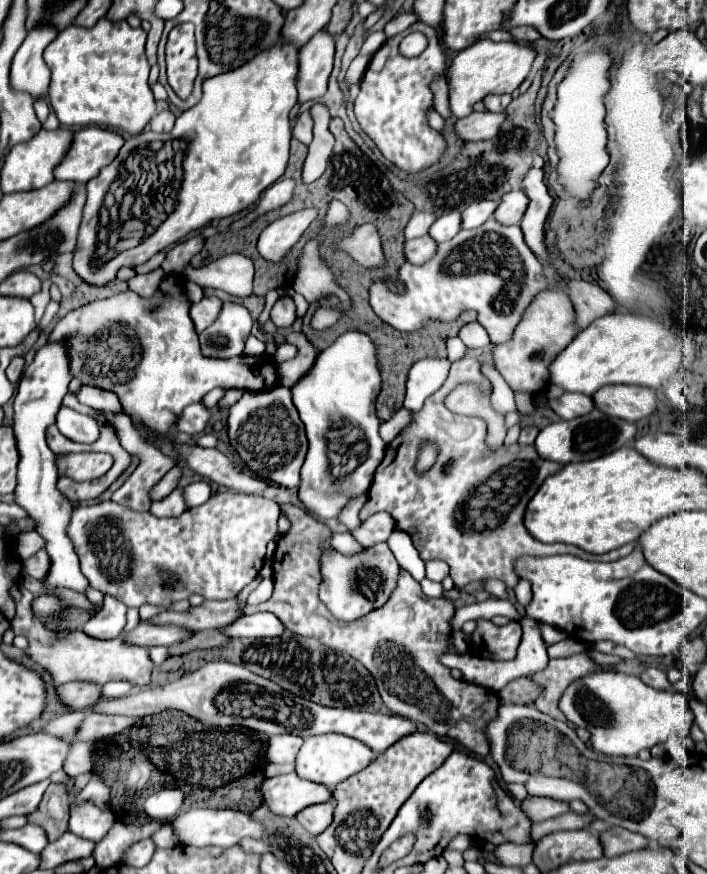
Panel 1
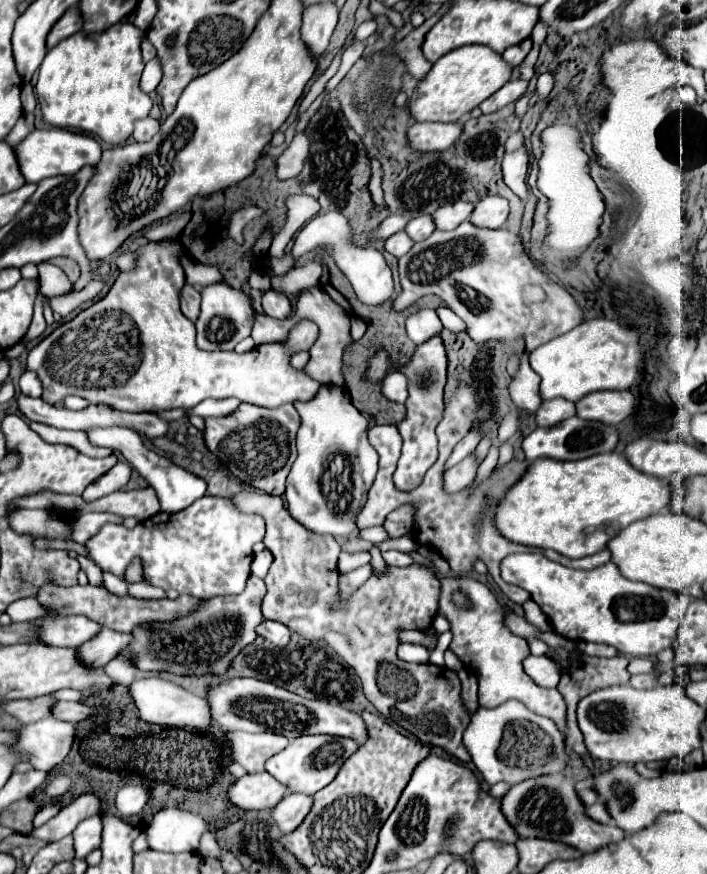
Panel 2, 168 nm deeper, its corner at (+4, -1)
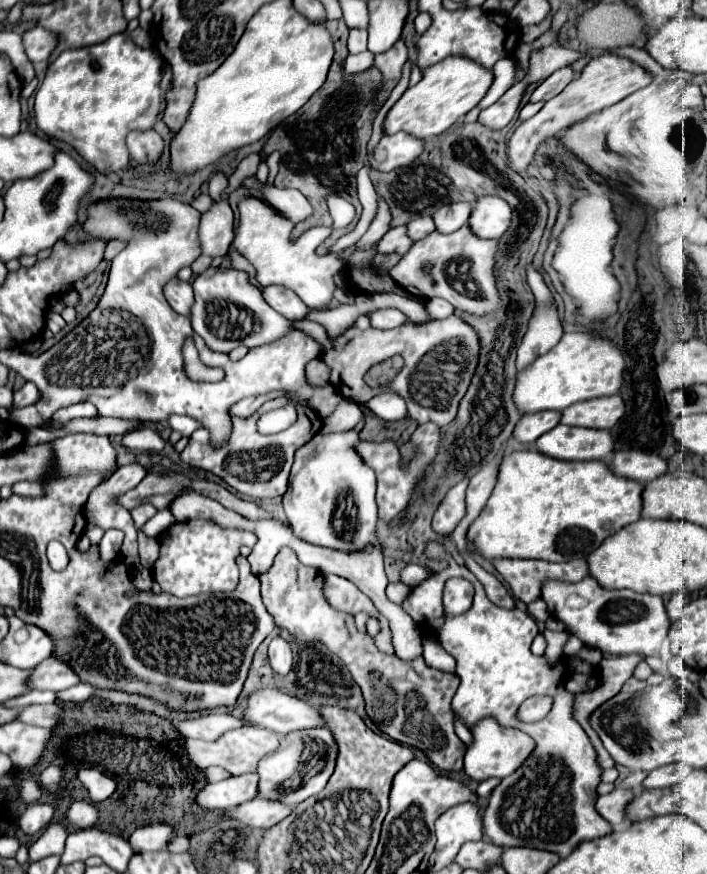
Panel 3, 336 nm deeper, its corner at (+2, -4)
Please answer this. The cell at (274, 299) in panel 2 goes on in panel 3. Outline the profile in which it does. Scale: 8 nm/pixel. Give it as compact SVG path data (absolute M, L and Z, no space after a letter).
M278 285L264 287L262 297L276 313L280 313L282 317L286 317L290 321L302 319L310 311L292 291L286 291L284 287L278 287Z

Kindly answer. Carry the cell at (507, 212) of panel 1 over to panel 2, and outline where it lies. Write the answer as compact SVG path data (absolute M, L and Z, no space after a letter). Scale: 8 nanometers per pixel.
M486 196L476 204L476 208L470 216L470 222L480 228L502 228L508 218L508 212L510 212L510 208L508 208L506 198Z

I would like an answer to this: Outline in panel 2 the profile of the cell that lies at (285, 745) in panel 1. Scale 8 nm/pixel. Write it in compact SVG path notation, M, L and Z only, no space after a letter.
M224 732L228 740L228 760L240 764L246 772L262 772L264 762L288 746L288 738L272 732Z

